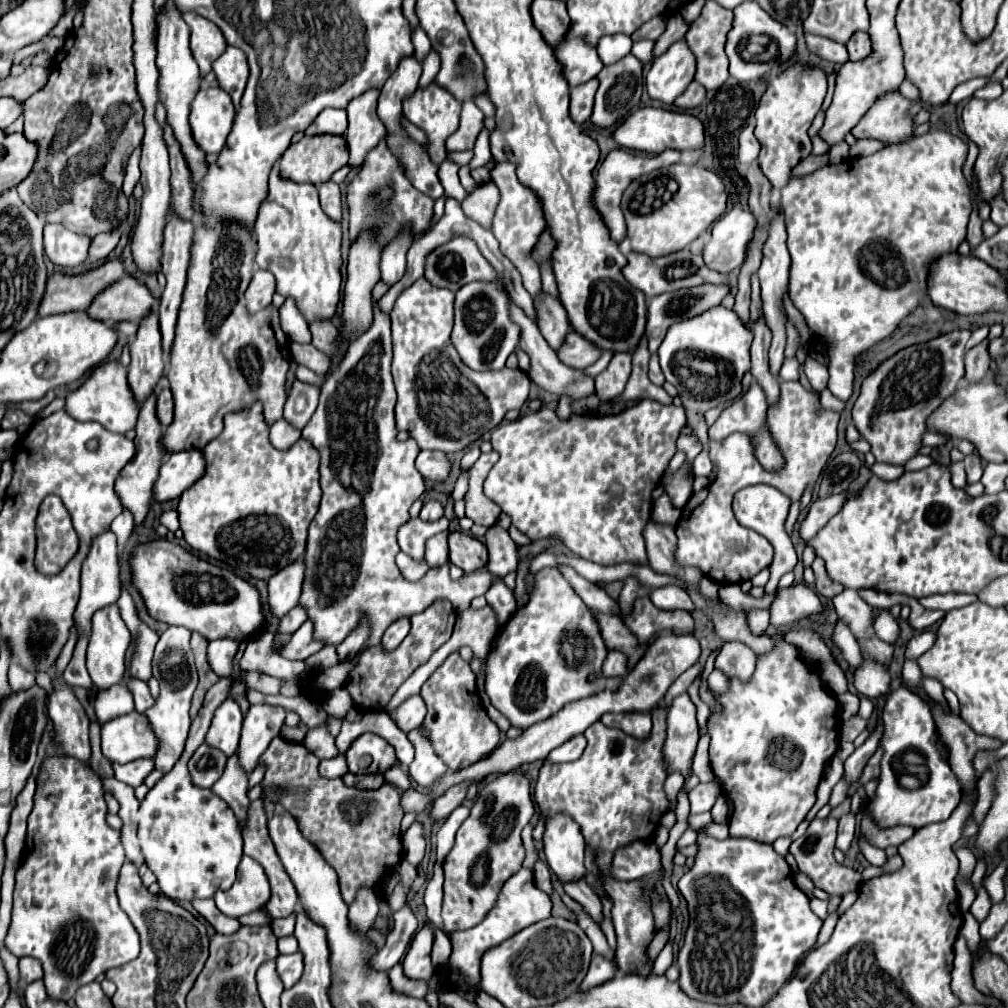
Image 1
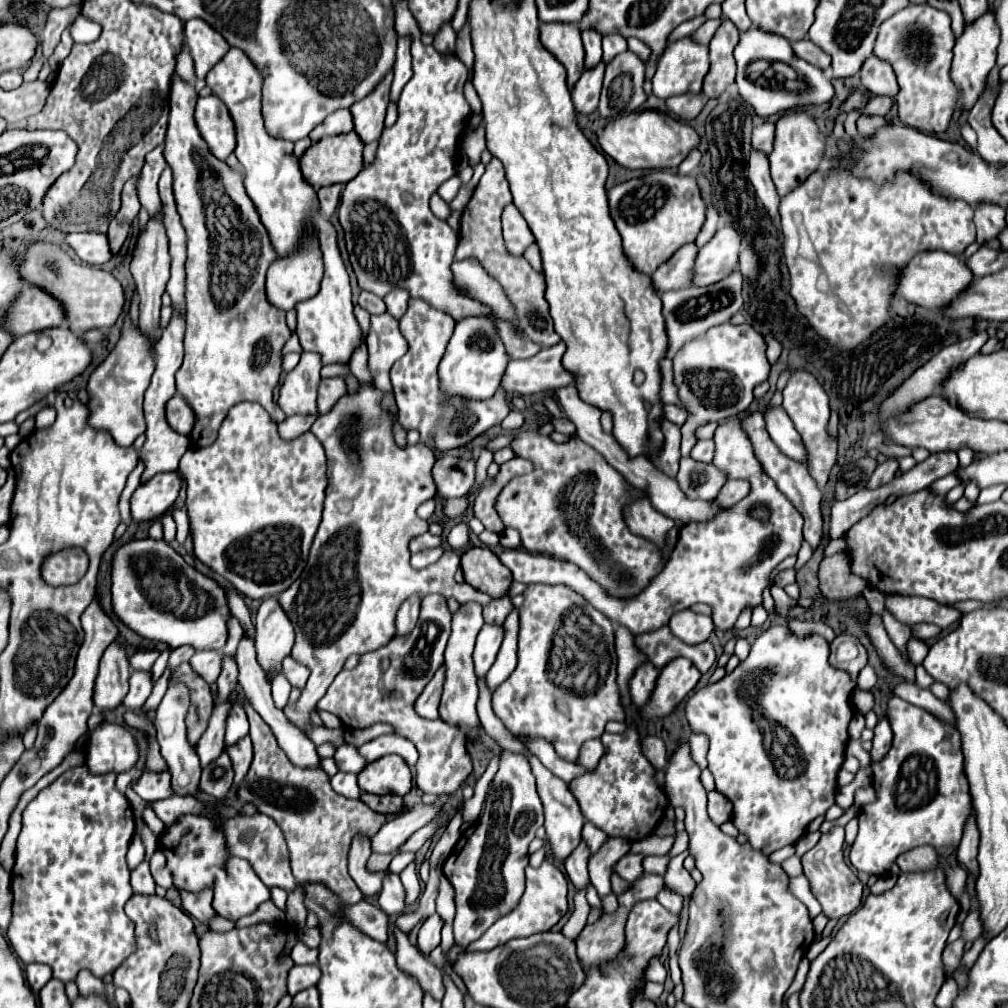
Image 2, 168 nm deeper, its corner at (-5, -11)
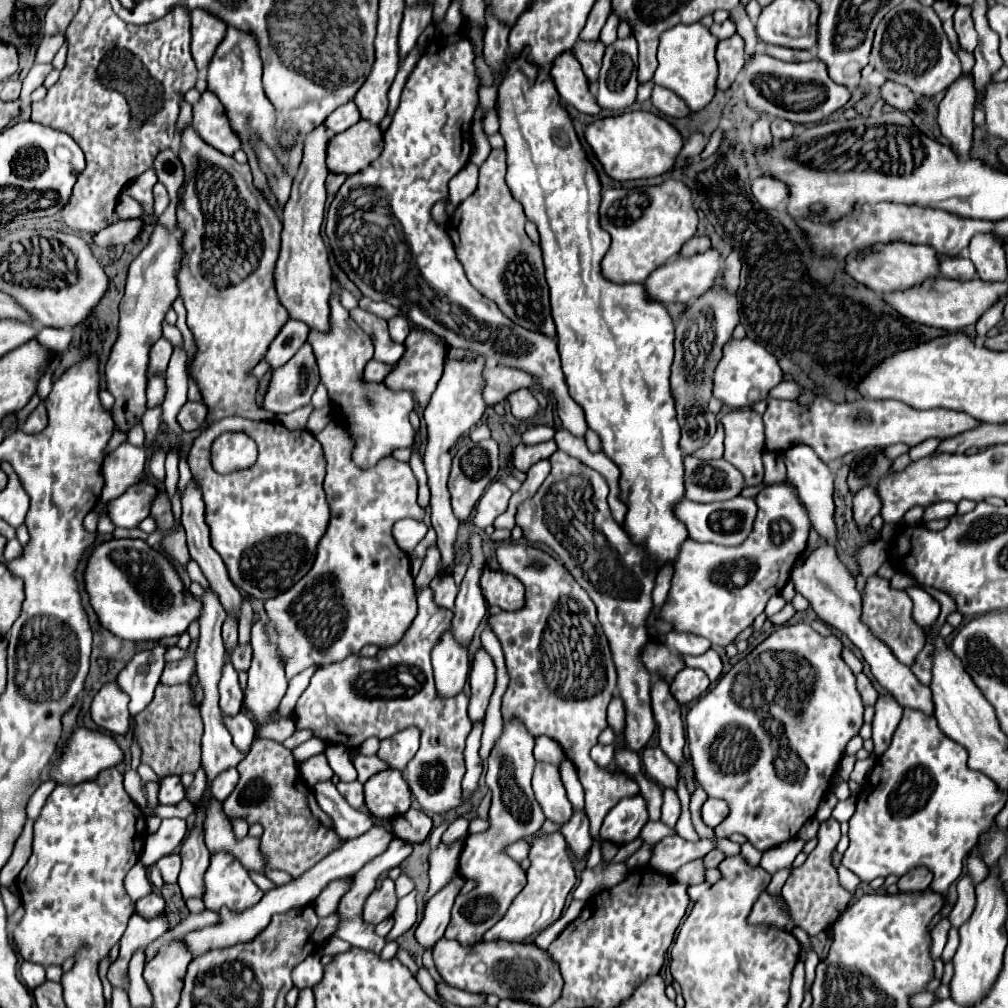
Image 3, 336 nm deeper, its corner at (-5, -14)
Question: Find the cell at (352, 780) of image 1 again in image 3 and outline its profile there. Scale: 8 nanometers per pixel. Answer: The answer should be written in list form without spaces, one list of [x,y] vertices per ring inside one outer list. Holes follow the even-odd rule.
[[[413,808],[407,810],[403,816],[395,818],[391,822],[391,826],[395,830],[395,836],[409,842],[409,844],[421,844],[433,828],[431,818],[425,812],[413,810]]]

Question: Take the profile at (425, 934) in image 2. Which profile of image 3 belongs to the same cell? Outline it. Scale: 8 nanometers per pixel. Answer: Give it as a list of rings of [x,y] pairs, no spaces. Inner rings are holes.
[[[455,872],[451,882],[445,884],[425,906],[425,916],[421,920],[421,924],[415,930],[417,942],[421,946],[425,946],[427,950],[431,950],[435,946],[435,942],[445,934],[445,928],[449,924],[451,918],[451,908],[453,908],[453,900],[459,894],[459,890],[463,888],[465,878]]]

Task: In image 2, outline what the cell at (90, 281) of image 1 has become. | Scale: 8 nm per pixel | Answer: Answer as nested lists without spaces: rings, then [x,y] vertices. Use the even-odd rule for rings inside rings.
[[[31,285],[23,291],[23,297],[15,301],[15,309],[11,309],[11,315],[7,317],[7,325],[11,325],[17,335],[25,335],[31,331],[59,327],[65,319],[65,305],[39,285]]]

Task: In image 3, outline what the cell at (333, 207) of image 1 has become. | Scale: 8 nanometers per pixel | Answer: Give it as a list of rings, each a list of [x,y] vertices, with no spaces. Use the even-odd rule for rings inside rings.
[[[329,172],[327,174],[327,182],[325,182],[325,188],[327,188],[327,194],[335,194],[339,190],[339,186],[345,182],[345,174],[335,174],[335,172]]]

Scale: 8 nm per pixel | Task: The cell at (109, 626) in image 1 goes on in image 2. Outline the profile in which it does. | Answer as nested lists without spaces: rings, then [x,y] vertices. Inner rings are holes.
[[[113,641],[99,665],[99,675],[95,679],[95,693],[93,701],[101,711],[109,711],[121,705],[123,697],[127,695],[127,685],[131,677],[127,647],[121,641]]]

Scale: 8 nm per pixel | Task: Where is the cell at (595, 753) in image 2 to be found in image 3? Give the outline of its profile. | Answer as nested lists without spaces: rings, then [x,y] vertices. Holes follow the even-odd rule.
[[[601,744],[593,746],[591,758],[593,758],[599,766],[603,766],[603,768],[609,766],[609,764],[613,762],[613,746],[601,746]]]

